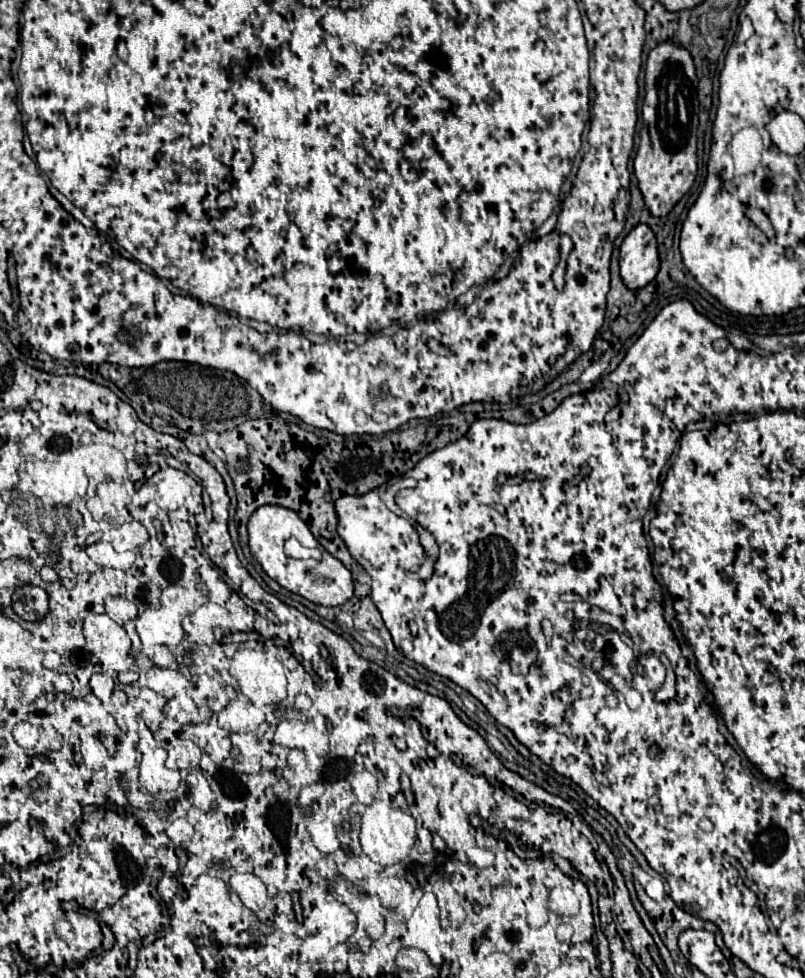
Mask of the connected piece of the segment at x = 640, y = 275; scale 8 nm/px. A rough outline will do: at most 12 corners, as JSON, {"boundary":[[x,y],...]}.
{"boundary":[[635,225],[621,245],[621,277],[641,289],[659,271],[653,229]]}

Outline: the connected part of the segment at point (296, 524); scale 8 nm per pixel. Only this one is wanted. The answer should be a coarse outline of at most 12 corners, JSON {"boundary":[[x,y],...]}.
{"boundary":[[261,505],[247,523],[249,549],[281,587],[325,607],[353,595],[351,571],[285,555],[293,535],[319,547],[295,511]]}

